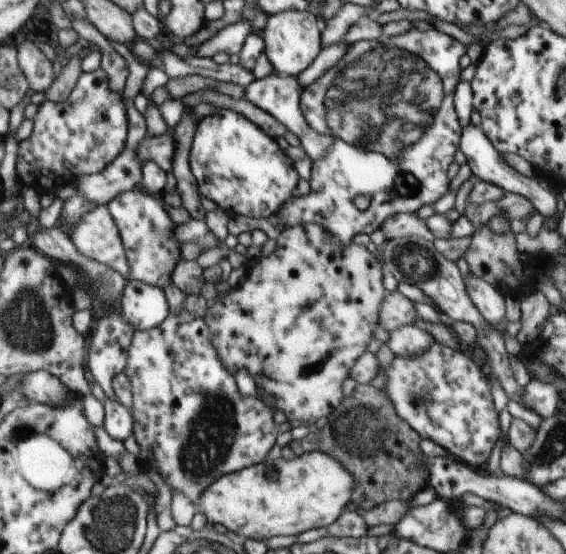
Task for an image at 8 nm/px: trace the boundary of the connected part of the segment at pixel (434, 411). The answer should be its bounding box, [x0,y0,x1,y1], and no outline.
[382,342,499,465]

